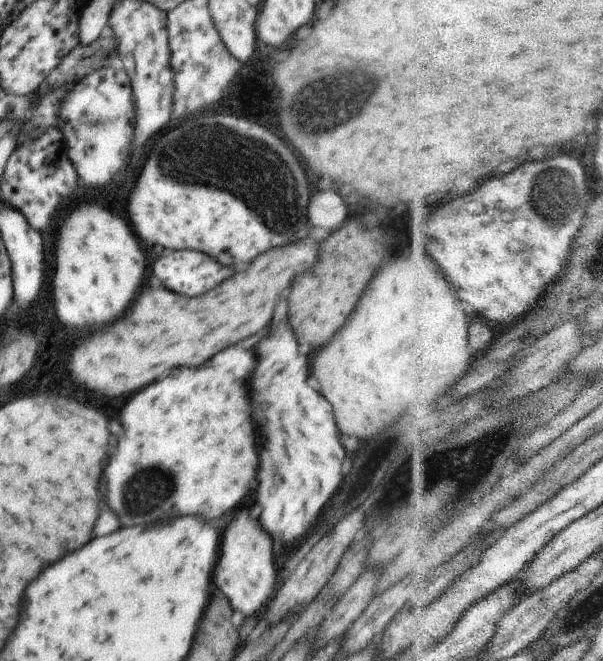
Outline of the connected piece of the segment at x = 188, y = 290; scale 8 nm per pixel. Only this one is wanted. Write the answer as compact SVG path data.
M190 249L164 252L164 256L154 264L154 276L168 290L184 296L202 294L224 282L232 272L234 268L228 270L212 256Z

